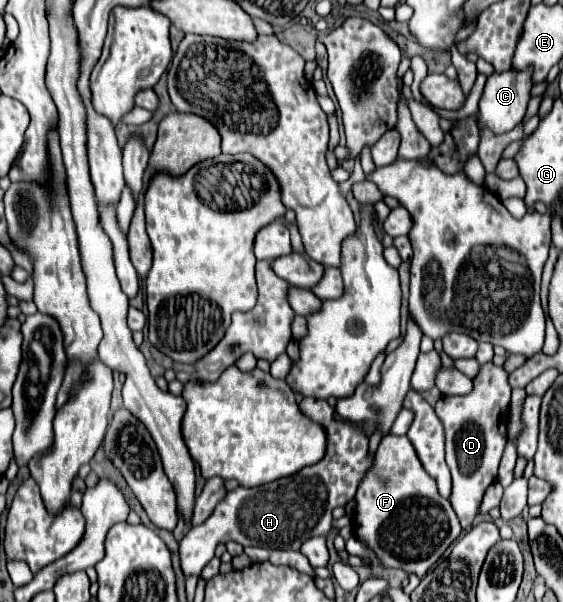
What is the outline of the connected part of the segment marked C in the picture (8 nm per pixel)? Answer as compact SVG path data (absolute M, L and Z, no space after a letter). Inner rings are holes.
M530 68L524 72L494 72L492 76L488 76L482 98L480 98L480 108L478 108L478 128L488 128L494 134L504 134L510 132L512 128L516 128L524 114L526 114L526 106L530 100L530 88L532 88L532 80L530 80Z

